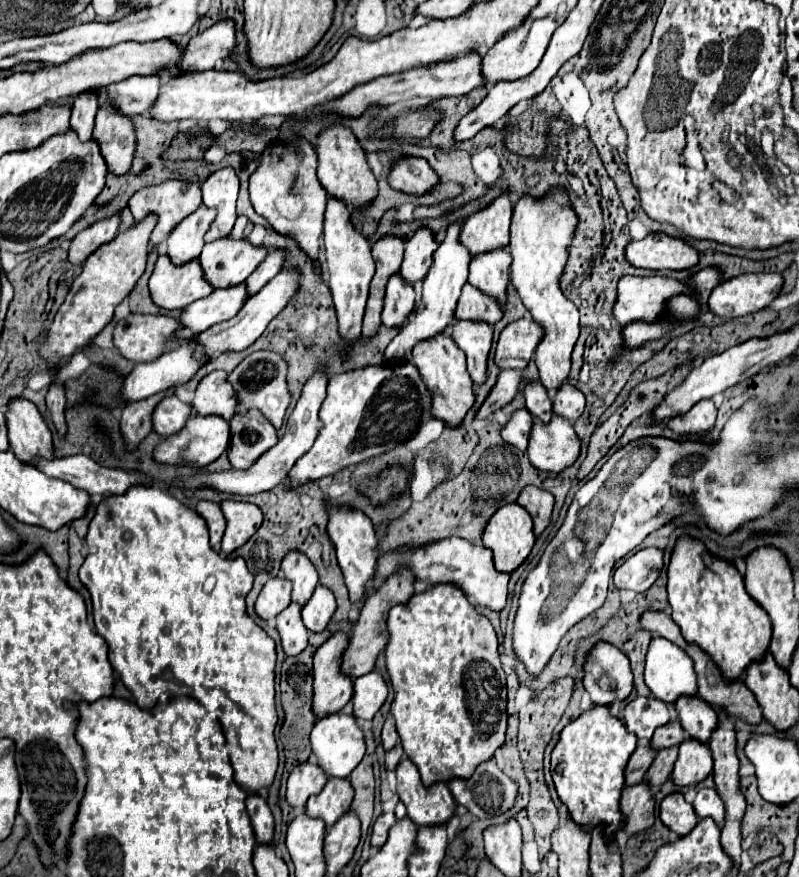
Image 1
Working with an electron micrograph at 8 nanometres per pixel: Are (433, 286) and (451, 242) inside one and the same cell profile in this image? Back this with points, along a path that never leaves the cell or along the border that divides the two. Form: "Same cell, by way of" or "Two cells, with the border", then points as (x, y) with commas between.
Same cell, by way of (442, 264)

